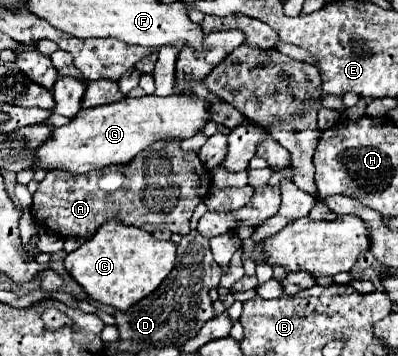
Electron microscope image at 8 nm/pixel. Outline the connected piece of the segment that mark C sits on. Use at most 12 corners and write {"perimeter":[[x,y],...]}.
{"perimeter":[[111,219],[65,257],[93,301],[127,311],[177,245]]}

